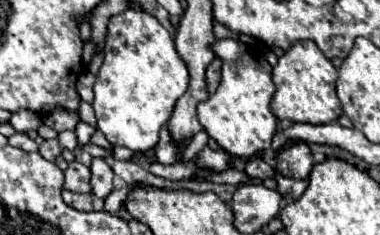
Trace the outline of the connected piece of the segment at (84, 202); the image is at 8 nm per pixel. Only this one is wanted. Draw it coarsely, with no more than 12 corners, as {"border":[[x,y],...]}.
{"border":[[64,189],[62,197],[78,211],[92,211],[92,195]]}

